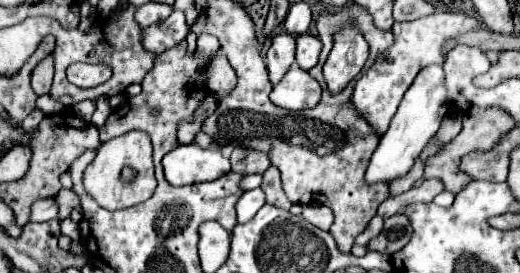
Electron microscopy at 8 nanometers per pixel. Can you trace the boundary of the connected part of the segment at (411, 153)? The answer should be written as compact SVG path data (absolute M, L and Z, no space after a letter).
M430 65L424 67L414 83L410 85L410 89L406 91L394 119L390 121L388 131L380 137L380 143L376 147L376 151L372 153L370 165L366 169L364 181L370 183L392 183L394 179L400 179L404 175L408 175L408 171L412 169L416 157L422 153L424 145L428 143L428 139L438 131L442 117L448 113L448 103L446 103L446 87L444 87L444 71L438 65Z

